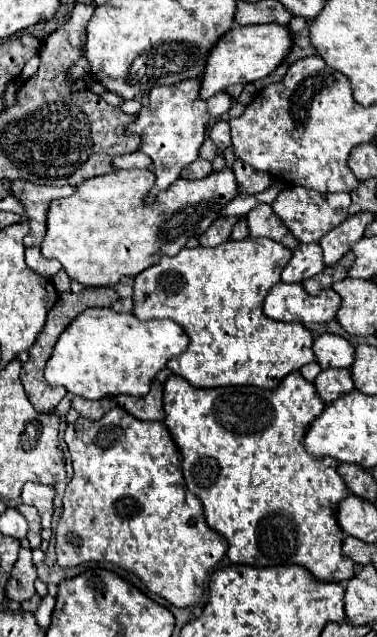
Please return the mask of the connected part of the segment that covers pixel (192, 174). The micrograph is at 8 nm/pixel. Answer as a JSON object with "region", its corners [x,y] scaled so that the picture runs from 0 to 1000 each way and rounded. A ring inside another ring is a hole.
{"region":[[[523,250],[517,256],[507,256],[501,262],[480,268],[480,278],[485,281],[533,281],[533,278],[549,278],[554,272],[560,272],[560,253]]]}

